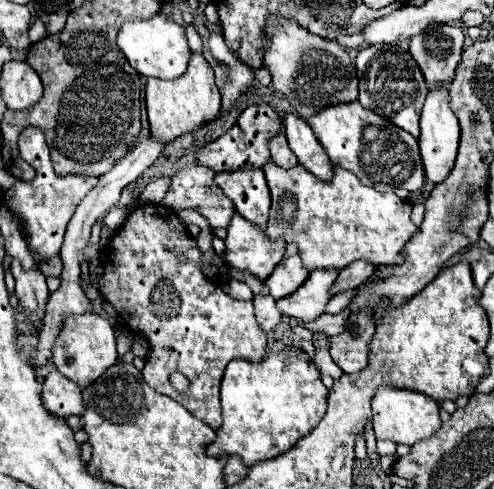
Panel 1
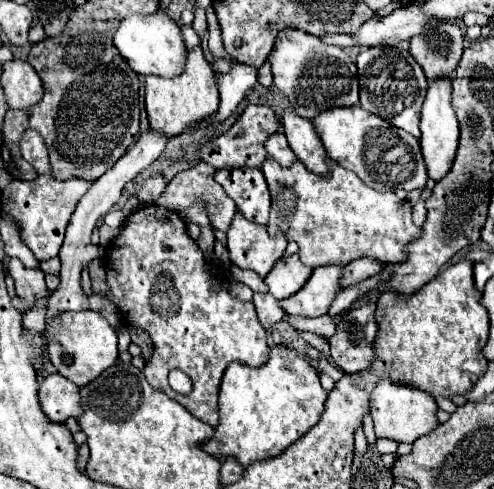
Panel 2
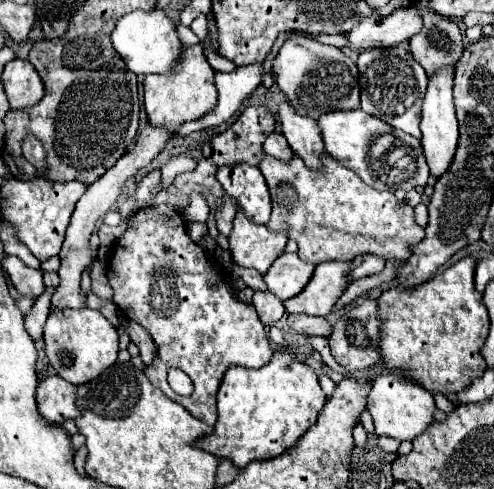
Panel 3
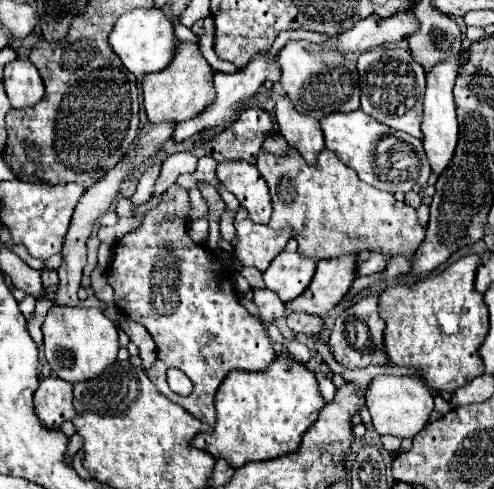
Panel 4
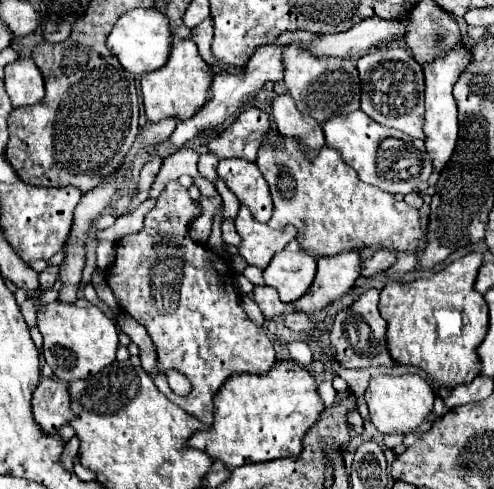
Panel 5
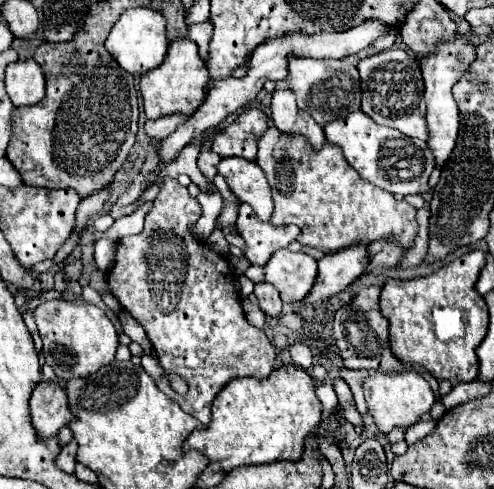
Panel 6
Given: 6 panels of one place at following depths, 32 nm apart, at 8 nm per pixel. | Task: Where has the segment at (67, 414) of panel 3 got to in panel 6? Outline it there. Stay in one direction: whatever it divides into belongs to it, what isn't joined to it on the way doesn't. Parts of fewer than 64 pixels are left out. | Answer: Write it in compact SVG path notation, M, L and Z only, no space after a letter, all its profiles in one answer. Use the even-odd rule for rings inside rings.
M42 380L32 392L30 414L32 414L32 424L38 430L38 436L54 438L58 430L72 420L64 384L60 386L58 382Z

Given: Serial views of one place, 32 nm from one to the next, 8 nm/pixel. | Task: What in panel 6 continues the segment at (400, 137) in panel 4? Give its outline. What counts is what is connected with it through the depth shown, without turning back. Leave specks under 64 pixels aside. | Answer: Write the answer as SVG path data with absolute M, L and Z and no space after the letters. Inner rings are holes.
M362 110L352 112L336 122L332 120L332 124L324 126L324 134L330 144L342 148L346 162L370 184L382 190L388 190L392 194L402 194L402 196L424 194L428 190L428 178L434 170L434 156L424 140L412 140L398 130L380 126L370 116L366 116ZM394 138L402 140L402 148L386 150L384 144Z

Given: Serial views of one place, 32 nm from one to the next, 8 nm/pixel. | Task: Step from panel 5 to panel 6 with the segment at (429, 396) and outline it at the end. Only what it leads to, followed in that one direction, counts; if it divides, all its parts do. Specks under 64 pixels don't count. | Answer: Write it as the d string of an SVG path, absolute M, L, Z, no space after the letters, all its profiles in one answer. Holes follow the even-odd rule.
M400 372L400 374L374 374L364 382L364 394L368 402L368 410L378 426L380 432L388 434L394 428L408 430L410 426L418 424L422 414L430 412L432 404L436 402L430 384L418 372Z

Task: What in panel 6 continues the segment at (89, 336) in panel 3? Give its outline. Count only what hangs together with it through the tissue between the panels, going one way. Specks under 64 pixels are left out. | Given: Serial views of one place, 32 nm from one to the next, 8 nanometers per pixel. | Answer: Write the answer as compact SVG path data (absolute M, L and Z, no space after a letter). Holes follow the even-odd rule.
M50 300L42 302L34 310L38 332L44 342L44 358L46 364L50 364L60 380L70 378L84 378L92 372L98 372L100 366L106 366L114 360L116 348L118 348L118 334L114 330L114 324L94 304L78 304L68 300Z

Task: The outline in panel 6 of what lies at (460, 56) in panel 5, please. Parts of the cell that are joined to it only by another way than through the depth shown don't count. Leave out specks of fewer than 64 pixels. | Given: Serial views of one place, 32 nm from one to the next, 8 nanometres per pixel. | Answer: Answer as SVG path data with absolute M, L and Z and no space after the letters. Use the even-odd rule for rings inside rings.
M458 34L454 42L442 42L438 46L438 52L426 56L424 60L420 60L420 68L424 74L424 82L426 82L426 90L424 90L424 100L426 100L426 128L428 128L428 148L434 154L436 166L444 166L444 162L448 160L448 156L454 150L456 138L458 138L458 110L456 110L456 102L452 98L452 86L462 78L464 70L468 70L468 66L474 62L476 58L476 44L470 42L468 36Z

